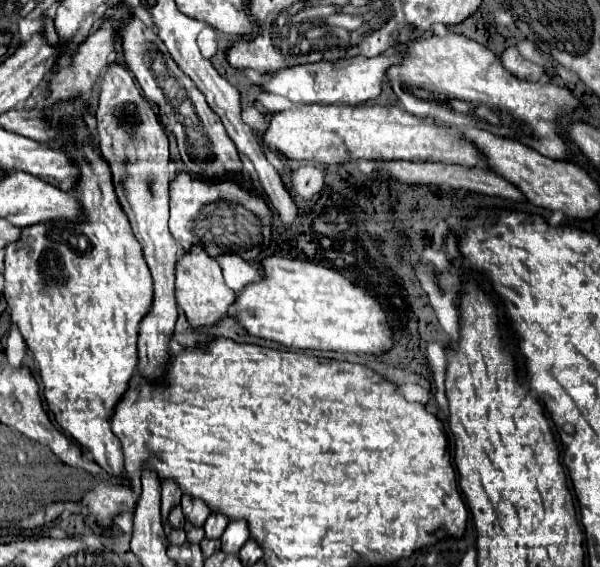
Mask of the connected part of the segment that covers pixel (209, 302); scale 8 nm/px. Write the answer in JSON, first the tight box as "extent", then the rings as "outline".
{"extent":[175,250,237,328],"outline":[[[199,250],[187,252],[183,260],[177,264],[175,288],[177,288],[177,306],[185,312],[193,328],[217,326],[225,316],[229,316],[229,308],[235,304],[237,298],[237,294],[225,284],[219,262]]]}

